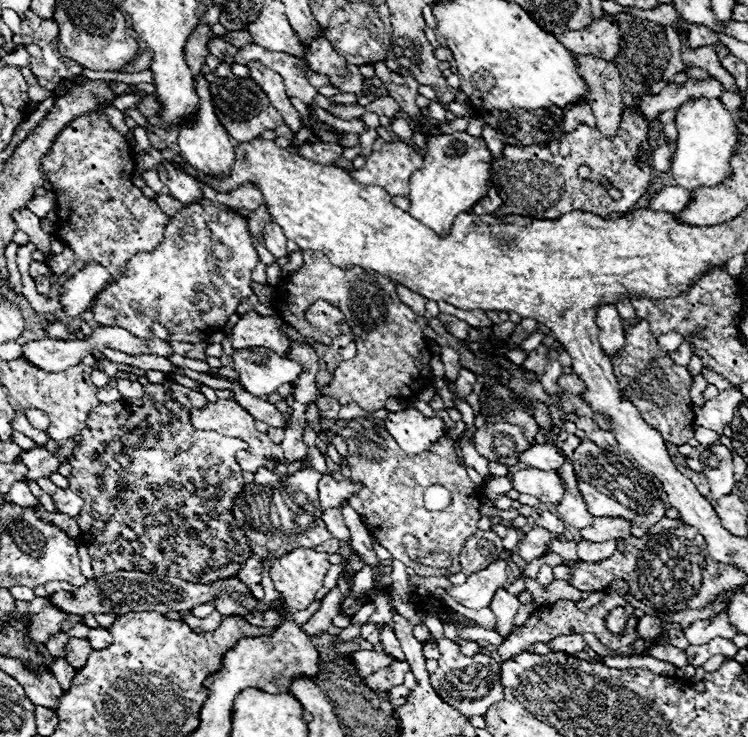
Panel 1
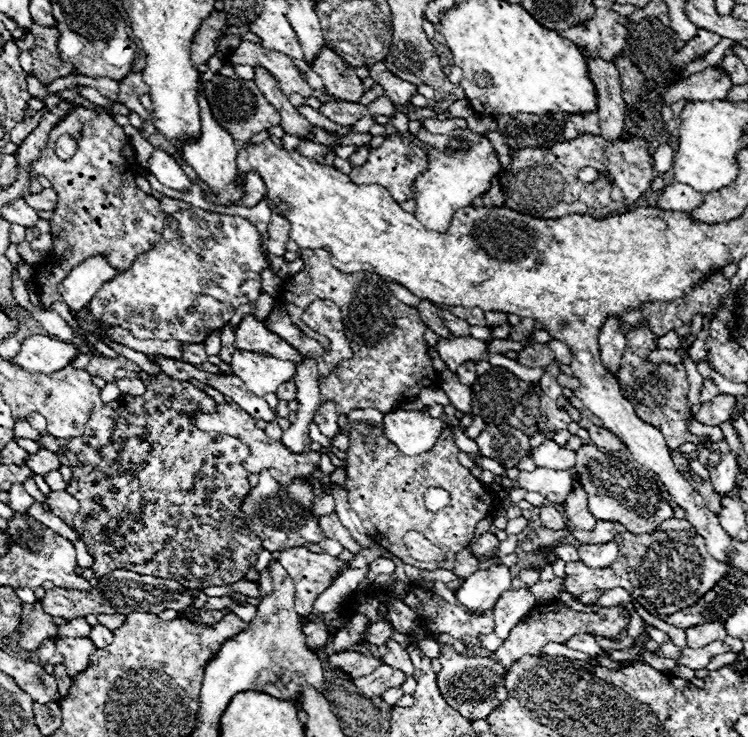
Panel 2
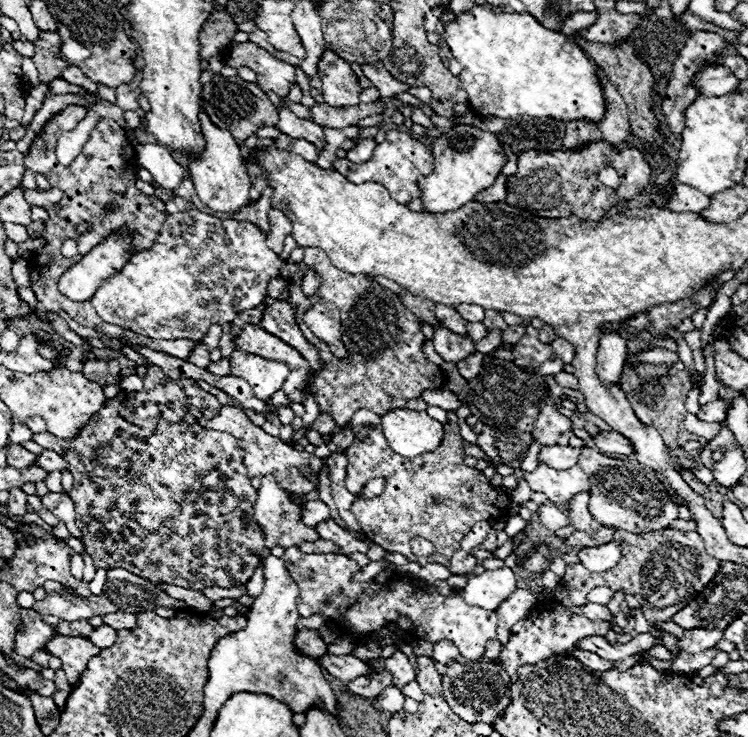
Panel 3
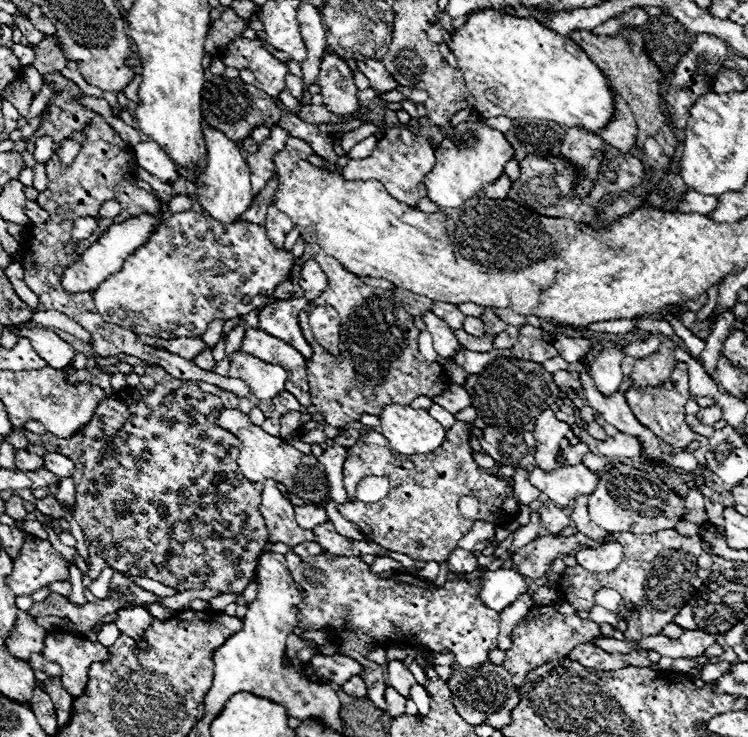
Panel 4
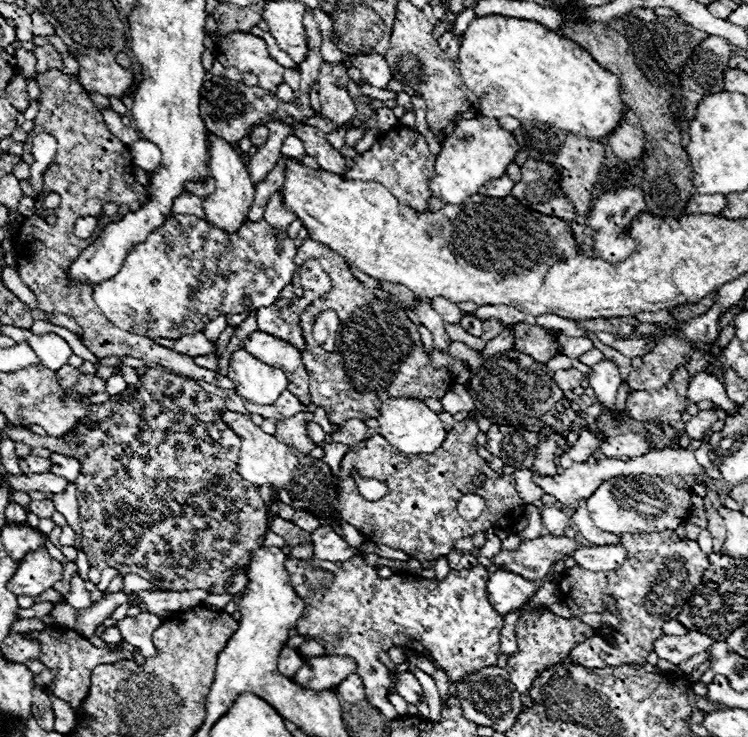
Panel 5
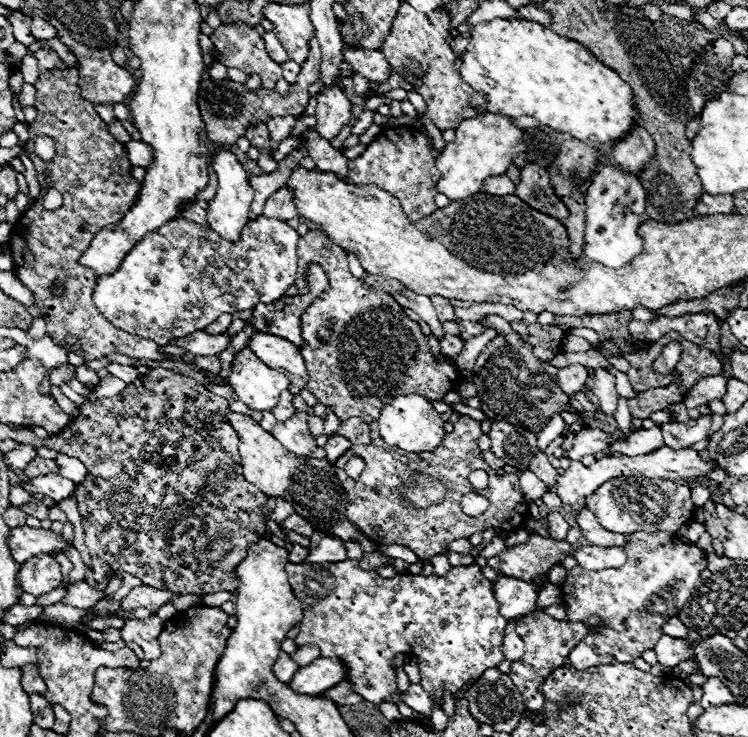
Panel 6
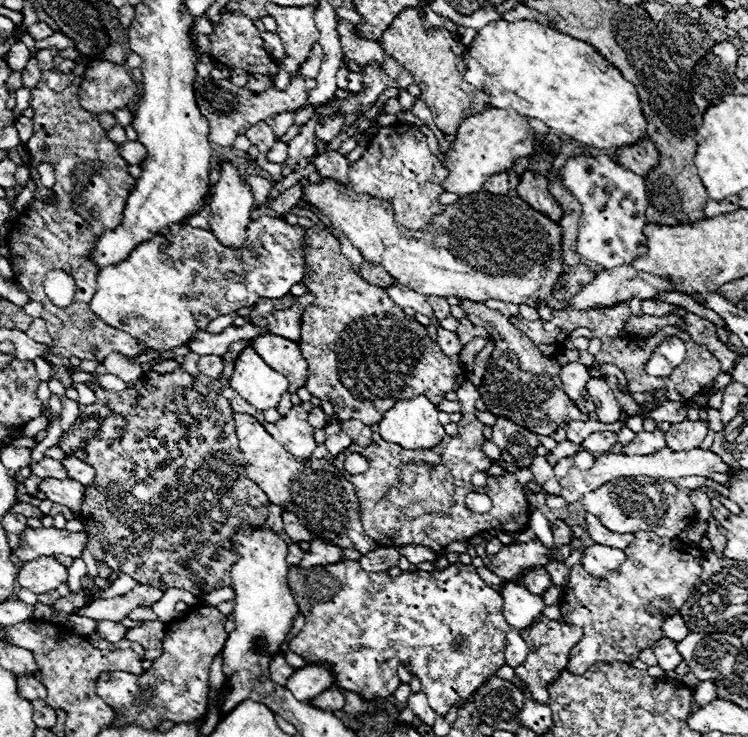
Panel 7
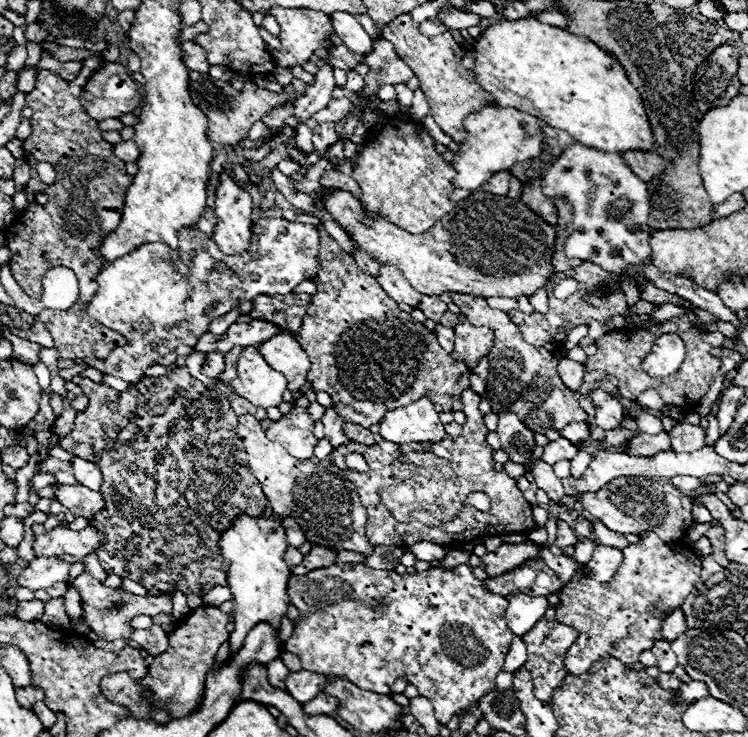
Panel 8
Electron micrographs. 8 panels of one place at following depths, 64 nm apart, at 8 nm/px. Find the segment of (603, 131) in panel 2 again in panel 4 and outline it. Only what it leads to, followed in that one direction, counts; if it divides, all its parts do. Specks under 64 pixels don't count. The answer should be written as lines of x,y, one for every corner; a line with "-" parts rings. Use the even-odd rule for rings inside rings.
616,94
616,120
612,120
612,124
608,124
608,128
604,128
600,136
618,152
628,154
636,146
636,130
638,128
634,114
630,112
628,104
620,98
620,94

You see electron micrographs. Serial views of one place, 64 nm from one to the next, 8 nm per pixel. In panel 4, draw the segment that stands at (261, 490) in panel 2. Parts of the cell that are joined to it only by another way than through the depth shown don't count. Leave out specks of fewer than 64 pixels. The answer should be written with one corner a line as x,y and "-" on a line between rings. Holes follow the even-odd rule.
268,480
264,484
260,508
262,508
262,516
266,520
266,528
270,532
272,542
284,542
286,546
294,548
300,542
312,542
314,540
312,530
298,528
298,524
294,520
292,504
282,498
274,480

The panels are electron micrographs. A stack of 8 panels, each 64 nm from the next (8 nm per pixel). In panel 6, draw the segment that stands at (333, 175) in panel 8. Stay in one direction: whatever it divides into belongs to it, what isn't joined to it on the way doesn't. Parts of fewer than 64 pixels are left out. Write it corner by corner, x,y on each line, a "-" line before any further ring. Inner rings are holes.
308,132
308,152
310,158
316,164
318,172
332,172
340,180
346,182
346,172
348,172
348,158
330,146
328,140
324,140
318,132

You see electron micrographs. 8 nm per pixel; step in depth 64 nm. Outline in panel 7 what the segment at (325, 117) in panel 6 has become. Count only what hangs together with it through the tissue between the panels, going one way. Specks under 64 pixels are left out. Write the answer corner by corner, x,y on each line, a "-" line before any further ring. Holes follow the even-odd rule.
334,116
334,118
320,120
318,126
316,126
316,132
314,132
316,142
330,144
342,132
342,126
344,126
344,116

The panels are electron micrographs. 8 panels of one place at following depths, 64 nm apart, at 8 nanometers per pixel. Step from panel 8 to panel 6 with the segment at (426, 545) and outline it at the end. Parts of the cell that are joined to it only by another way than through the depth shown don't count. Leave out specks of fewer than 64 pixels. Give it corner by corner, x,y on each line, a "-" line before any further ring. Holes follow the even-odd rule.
382,546
382,548
378,548
378,550
382,550
382,552
386,552
388,556
392,556
392,558
400,558
400,560
406,560
408,564
416,564
416,562
420,562
420,558
410,550
410,548
404,548
404,546
392,546
392,548
388,548
388,546

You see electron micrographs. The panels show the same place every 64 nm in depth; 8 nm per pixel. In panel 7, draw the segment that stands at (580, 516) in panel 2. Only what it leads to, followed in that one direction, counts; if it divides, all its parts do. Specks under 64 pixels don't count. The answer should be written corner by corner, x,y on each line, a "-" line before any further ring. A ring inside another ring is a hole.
586,514
586,522
584,528
588,532
588,536
602,546
610,546
610,548
620,548
624,550
626,546
630,546
634,542
633,534
616,534
616,532
608,532
608,528
604,528
600,524
600,520
596,520
596,516

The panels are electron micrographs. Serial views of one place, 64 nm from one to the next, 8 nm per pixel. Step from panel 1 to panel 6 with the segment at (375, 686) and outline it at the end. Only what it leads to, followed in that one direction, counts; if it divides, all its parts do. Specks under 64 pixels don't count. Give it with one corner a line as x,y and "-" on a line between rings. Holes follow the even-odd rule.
340,682
336,684
336,688
330,688
328,692
324,692
324,696
328,700
332,700
336,706
350,706
350,704
358,704
362,702
360,696
356,696
356,692
352,692
352,686
348,686
348,682

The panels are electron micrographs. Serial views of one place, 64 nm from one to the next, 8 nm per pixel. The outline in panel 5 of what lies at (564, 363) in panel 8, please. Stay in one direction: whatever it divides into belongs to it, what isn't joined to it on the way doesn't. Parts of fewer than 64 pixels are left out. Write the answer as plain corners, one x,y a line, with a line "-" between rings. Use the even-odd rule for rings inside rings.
568,368
568,370
554,372
554,380
556,380
556,384
560,384
562,390
574,390
574,388
582,386
582,382
586,380
586,374
576,368

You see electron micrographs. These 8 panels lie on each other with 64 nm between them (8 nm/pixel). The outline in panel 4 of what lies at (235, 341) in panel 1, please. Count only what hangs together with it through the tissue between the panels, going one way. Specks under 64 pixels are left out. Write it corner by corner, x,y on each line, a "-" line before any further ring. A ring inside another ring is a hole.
248,328
240,350
244,350
268,364
284,364
284,368
292,374
290,382
294,382
296,386
302,384
306,378
304,356
300,356
300,352
296,352
296,348
292,348
290,344
284,344
284,340
276,340
274,336
268,336
266,332
-
298,374
300,374
300,378
298,378

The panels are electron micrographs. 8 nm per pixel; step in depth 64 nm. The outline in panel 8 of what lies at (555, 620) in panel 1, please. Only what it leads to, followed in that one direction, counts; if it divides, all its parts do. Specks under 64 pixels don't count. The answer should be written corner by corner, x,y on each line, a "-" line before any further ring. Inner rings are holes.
540,620
540,624
536,624
536,628
532,628
532,632
526,632
526,636
522,638
526,644
526,652
528,652
528,660
526,660
524,668
528,668
532,672
534,696
538,700
550,704
554,690
562,688
562,682
568,674
568,670
564,666
564,654
566,654
568,646
572,644
572,640
576,640
576,636
578,636
578,632
574,628
568,628
566,624

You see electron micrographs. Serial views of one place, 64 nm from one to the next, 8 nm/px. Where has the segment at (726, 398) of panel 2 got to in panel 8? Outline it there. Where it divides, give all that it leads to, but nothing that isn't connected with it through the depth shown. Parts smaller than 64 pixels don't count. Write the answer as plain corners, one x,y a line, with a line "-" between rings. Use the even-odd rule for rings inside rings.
676,424
670,430
672,436
672,450
674,452
696,452
700,450
704,444
704,430
700,426
692,426
692,424

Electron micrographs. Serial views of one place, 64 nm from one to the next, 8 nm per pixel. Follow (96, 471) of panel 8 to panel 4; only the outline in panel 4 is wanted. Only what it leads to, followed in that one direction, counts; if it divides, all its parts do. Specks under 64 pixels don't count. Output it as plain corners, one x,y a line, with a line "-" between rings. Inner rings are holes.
46,452
44,456
44,468
60,478
72,478
76,472
76,466
70,458
58,454
58,452

